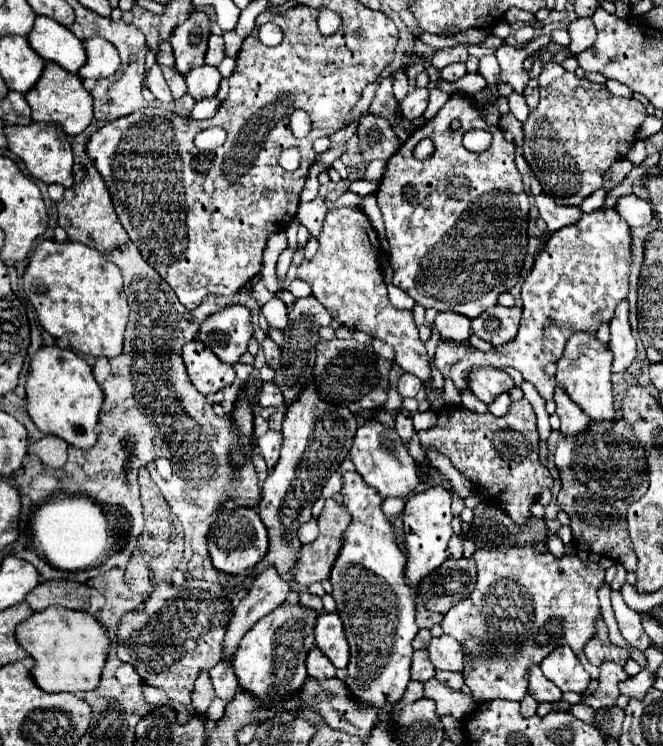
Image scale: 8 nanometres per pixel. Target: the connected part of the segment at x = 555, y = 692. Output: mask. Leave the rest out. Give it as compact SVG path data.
M532 665L528 669L528 693L536 699L536 701L560 701L562 691L544 677L540 665Z

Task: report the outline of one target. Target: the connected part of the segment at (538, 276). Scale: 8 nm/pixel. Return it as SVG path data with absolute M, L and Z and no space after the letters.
M614 209L584 213L576 225L550 235L522 285L524 307L532 307L536 319L526 319L524 331L520 331L512 343L494 347L488 353L478 349L472 351L466 343L440 341L434 357L436 367L444 377L454 381L456 389L466 389L466 375L472 367L514 367L536 387L544 401L550 401L554 397L556 379L550 379L544 373L544 367L562 357L566 339L572 333L586 331L596 335L598 327L612 319L616 305L628 295L630 259L628 223L624 223Z

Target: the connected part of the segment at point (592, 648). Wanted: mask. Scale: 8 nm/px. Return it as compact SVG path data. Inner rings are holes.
M596 619L596 633L590 637L590 641L584 647L584 653L592 665L602 665L604 661L614 661L618 665L624 665L628 659L628 651L620 649L610 643L608 629L602 619Z

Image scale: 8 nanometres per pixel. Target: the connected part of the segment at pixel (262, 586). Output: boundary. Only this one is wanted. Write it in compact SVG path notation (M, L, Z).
M270 567L256 577L252 589L238 603L236 613L228 625L222 645L222 661L224 659L230 661L234 657L234 651L238 649L240 639L246 635L246 631L252 629L260 621L260 617L268 615L278 605L282 605L288 593L290 593L290 585L280 579L276 569Z

